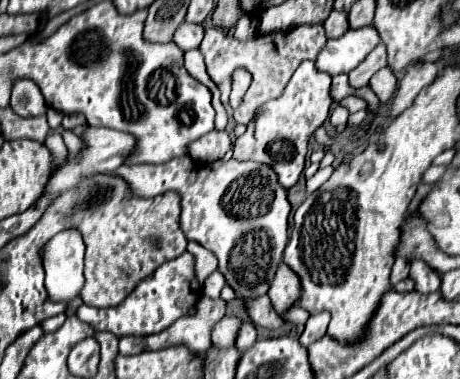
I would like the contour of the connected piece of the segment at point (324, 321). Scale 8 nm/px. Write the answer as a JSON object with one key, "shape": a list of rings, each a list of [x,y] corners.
{"shape":[[[327,311],[309,317],[309,321],[307,321],[307,325],[305,325],[305,331],[303,331],[303,335],[299,337],[299,341],[301,341],[303,347],[319,341],[319,339],[325,335],[327,325],[329,325],[329,317],[331,317],[331,315],[329,315]]]}

